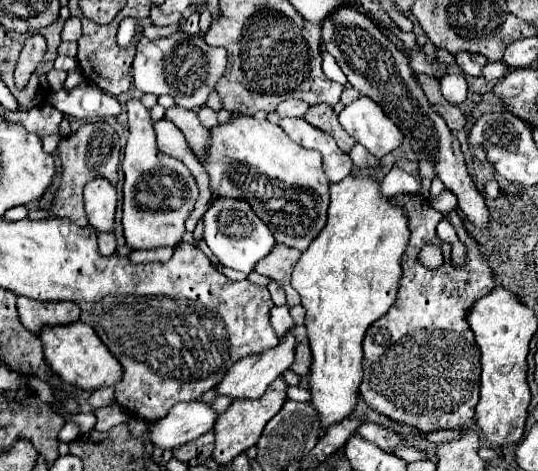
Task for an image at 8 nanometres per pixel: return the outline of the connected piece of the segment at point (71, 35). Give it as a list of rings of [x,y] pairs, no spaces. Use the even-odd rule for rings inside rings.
[[[69,17],[65,21],[65,27],[61,31],[61,39],[63,41],[77,41],[81,37],[81,21],[75,17]]]

